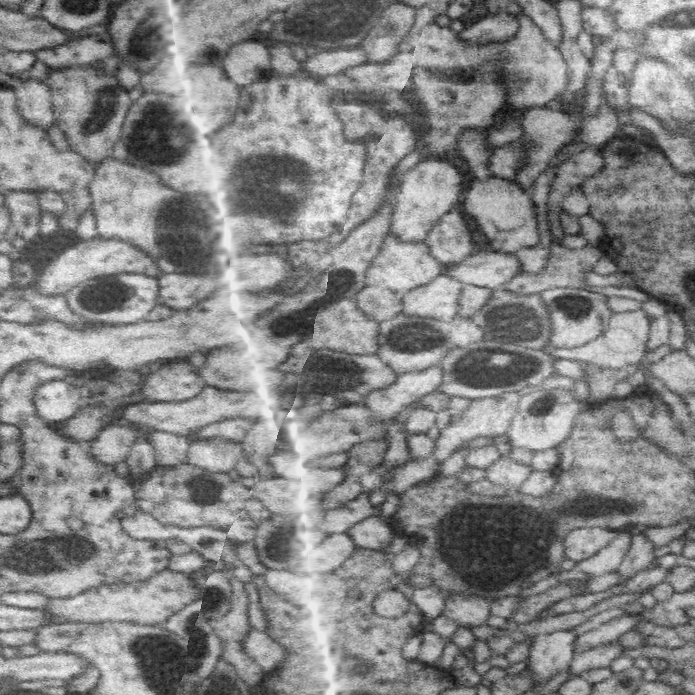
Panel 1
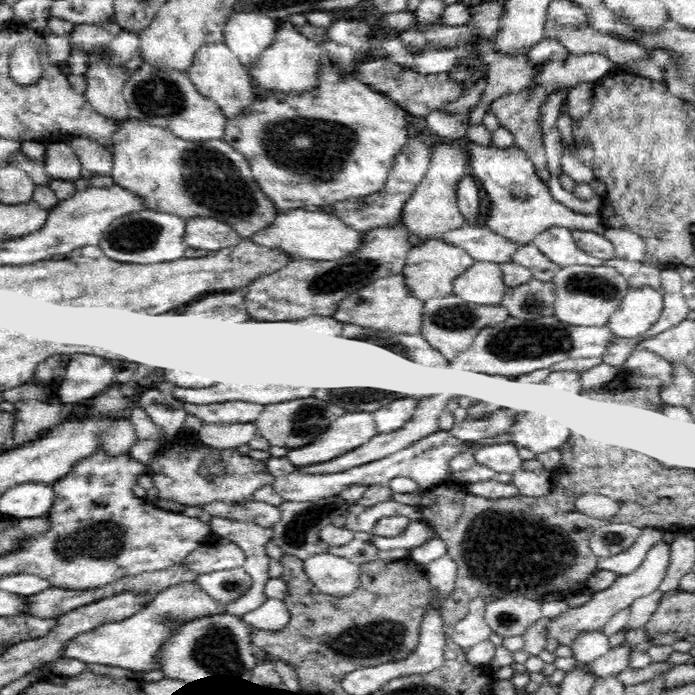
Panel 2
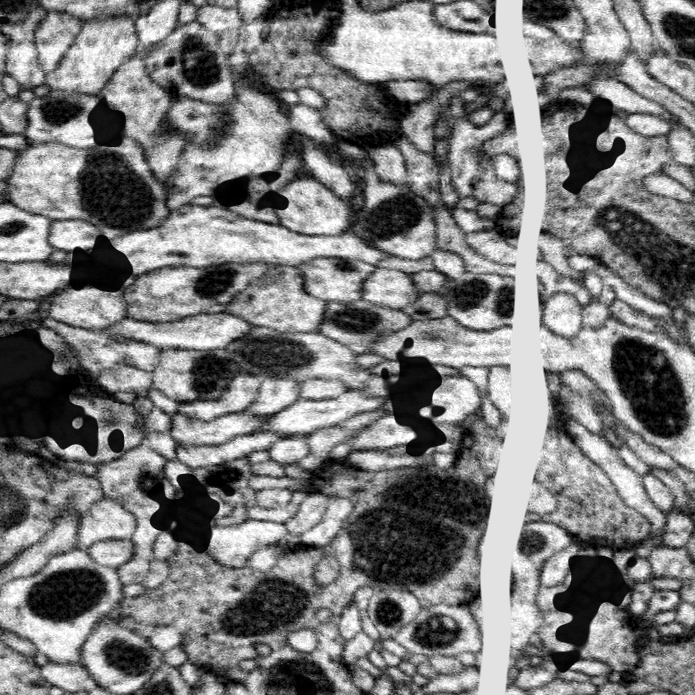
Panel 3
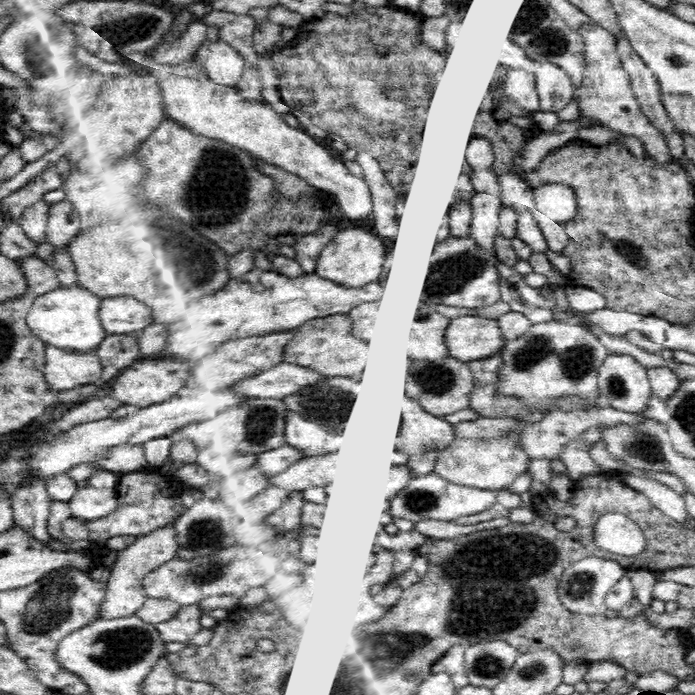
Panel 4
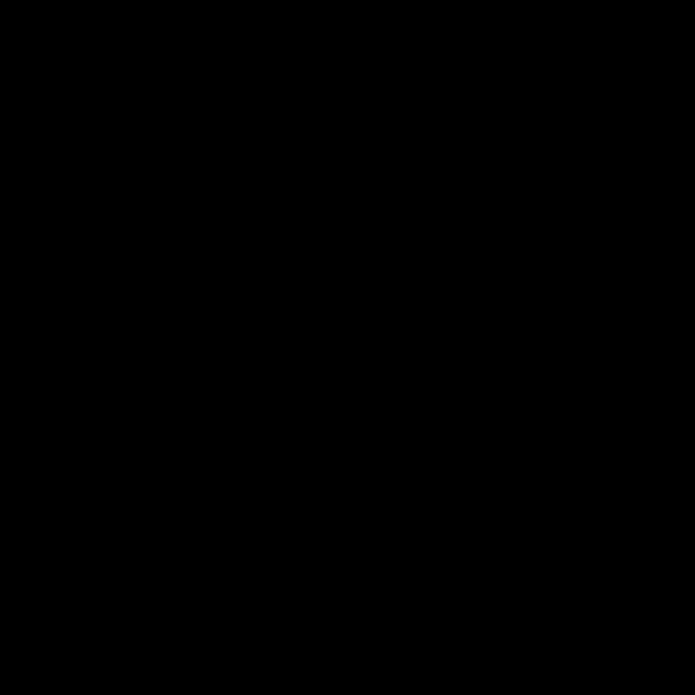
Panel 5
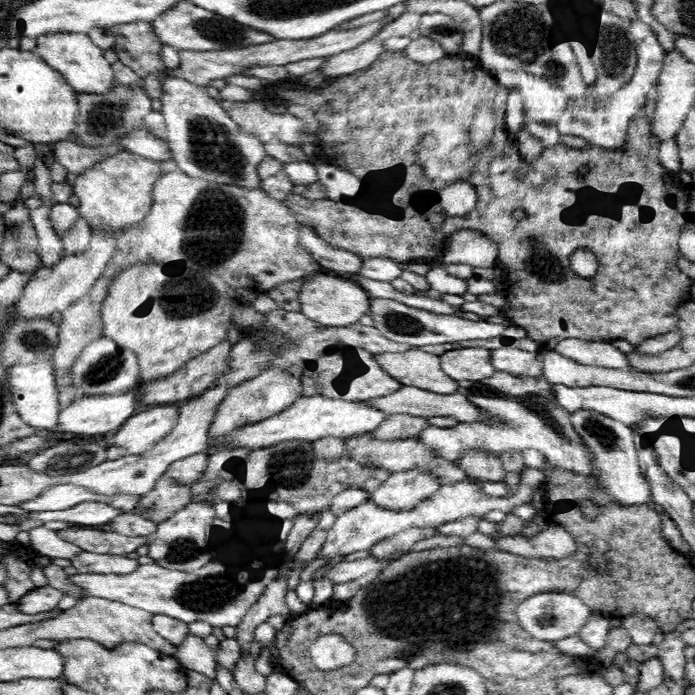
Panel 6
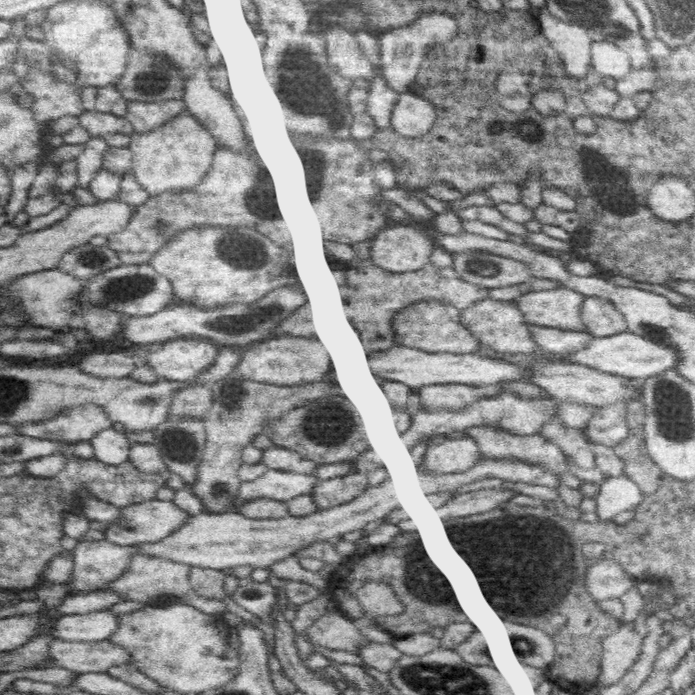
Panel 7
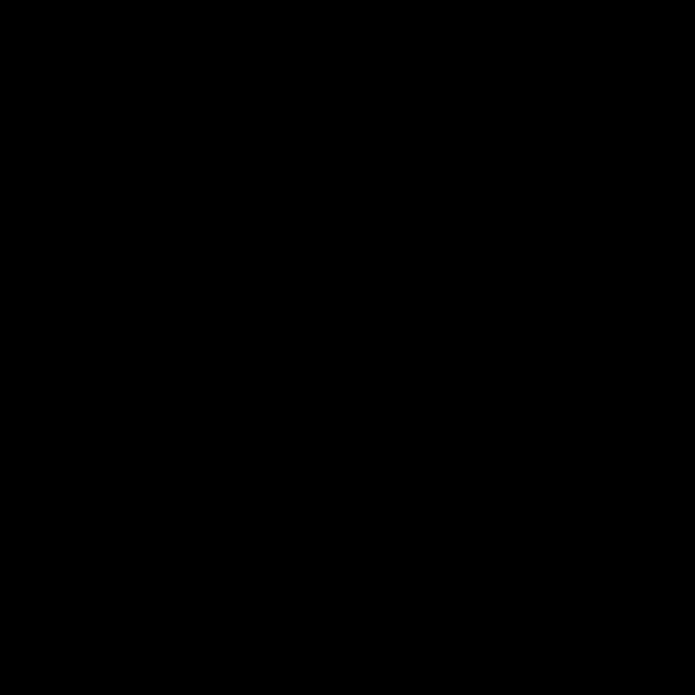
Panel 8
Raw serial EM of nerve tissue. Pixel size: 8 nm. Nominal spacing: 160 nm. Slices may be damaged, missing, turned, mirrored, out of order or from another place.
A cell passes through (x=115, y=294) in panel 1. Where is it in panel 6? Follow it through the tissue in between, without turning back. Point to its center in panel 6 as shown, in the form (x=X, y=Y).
(x=34, y=390)

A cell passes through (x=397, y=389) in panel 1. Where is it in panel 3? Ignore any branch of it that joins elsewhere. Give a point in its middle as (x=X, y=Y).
(x=277, y=394)

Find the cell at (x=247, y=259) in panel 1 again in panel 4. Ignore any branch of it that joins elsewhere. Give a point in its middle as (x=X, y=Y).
(x=260, y=302)

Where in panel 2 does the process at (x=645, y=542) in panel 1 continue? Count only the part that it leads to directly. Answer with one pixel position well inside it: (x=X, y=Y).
(x=645, y=581)

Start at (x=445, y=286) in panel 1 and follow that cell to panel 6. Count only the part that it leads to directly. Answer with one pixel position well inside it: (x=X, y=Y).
(x=465, y=365)

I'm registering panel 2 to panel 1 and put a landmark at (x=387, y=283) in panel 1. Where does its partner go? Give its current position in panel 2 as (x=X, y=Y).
(x=425, y=262)

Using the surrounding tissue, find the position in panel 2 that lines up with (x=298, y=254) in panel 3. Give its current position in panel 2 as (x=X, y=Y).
(x=411, y=257)

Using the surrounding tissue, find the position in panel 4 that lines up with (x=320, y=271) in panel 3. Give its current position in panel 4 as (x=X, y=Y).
(x=363, y=313)

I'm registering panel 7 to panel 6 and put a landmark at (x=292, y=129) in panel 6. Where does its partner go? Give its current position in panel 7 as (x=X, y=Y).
(x=389, y=51)

